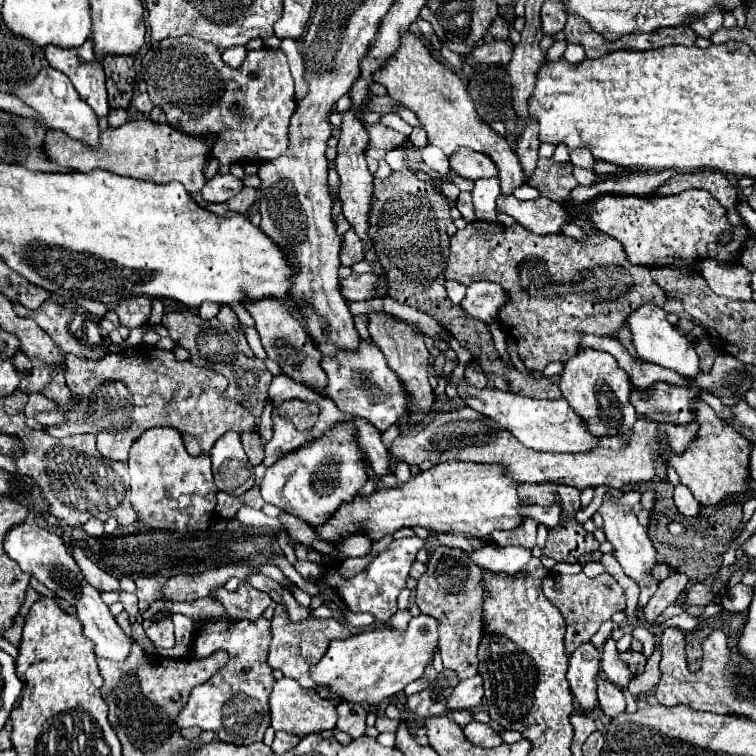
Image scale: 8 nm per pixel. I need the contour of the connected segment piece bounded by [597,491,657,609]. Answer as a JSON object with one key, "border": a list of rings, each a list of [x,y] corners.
{"border":[[[629,491],[623,497],[605,497],[603,505],[597,509],[605,521],[605,535],[607,541],[615,547],[615,557],[621,563],[623,571],[639,585],[641,595],[639,595],[639,609],[647,605],[647,601],[655,595],[657,591],[657,581],[649,575],[649,571],[655,567],[655,547],[647,535],[647,529],[637,521],[637,515],[633,513],[633,505],[641,501],[639,491]]]}

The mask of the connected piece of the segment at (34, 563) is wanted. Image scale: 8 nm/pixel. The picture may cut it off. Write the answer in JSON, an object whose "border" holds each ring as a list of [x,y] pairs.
{"border":[[[21,523],[11,529],[5,537],[5,551],[11,559],[19,563],[19,567],[33,577],[39,579],[47,589],[55,591],[61,599],[69,601],[69,605],[75,607],[75,617],[83,625],[83,635],[95,643],[97,657],[111,659],[111,661],[125,661],[131,653],[133,639],[123,633],[123,629],[117,625],[115,617],[109,613],[109,607],[101,601],[101,593],[85,581],[81,575],[81,569],[75,565],[75,559],[71,557],[67,545],[63,539],[51,531],[41,529],[35,523]]]}

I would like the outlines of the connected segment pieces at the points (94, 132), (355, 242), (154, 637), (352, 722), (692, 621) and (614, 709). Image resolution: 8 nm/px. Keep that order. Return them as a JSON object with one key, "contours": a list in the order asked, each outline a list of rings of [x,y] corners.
{"contours":[[[[45,65],[43,73],[39,73],[39,77],[33,77],[33,79],[27,79],[27,81],[19,81],[17,89],[13,89],[13,95],[19,97],[21,101],[25,101],[29,107],[33,107],[43,117],[47,127],[61,129],[69,137],[73,137],[77,141],[83,141],[89,147],[99,147],[97,115],[79,97],[79,93],[75,91],[75,87],[71,85],[71,81],[69,81],[69,77],[65,73]]],[[[349,229],[343,237],[343,249],[341,249],[341,265],[351,267],[357,261],[363,261],[363,243],[359,241],[357,233],[353,229]]],[[[163,619],[159,623],[153,623],[145,635],[151,639],[153,645],[157,647],[173,647],[175,645],[175,635],[173,635],[173,621]]],[[[337,703],[337,727],[351,737],[365,735],[365,709],[359,703]]],[[[684,612],[678,616],[673,616],[672,618],[667,619],[663,623],[663,626],[665,628],[680,627],[681,630],[689,632],[694,630],[700,623],[701,620],[698,617],[690,616],[686,612]]],[[[597,677],[597,695],[599,695],[599,709],[607,719],[615,719],[619,713],[625,711],[625,697],[621,689],[603,677]]]]}

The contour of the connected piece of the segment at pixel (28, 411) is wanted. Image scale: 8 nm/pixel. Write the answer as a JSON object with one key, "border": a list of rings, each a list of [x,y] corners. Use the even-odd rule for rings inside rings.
{"border":[[[31,393],[29,395],[29,403],[25,407],[25,415],[27,417],[35,417],[37,413],[43,413],[43,411],[51,411],[51,399],[45,399],[43,395]]]}

